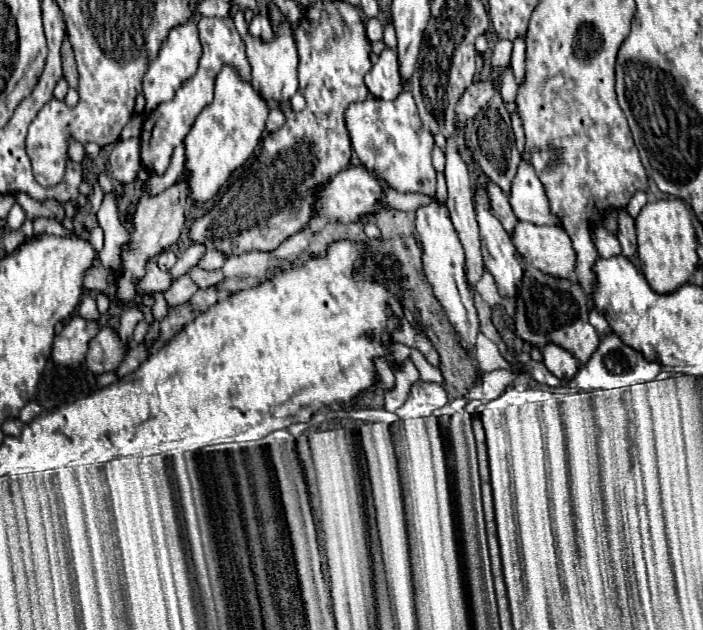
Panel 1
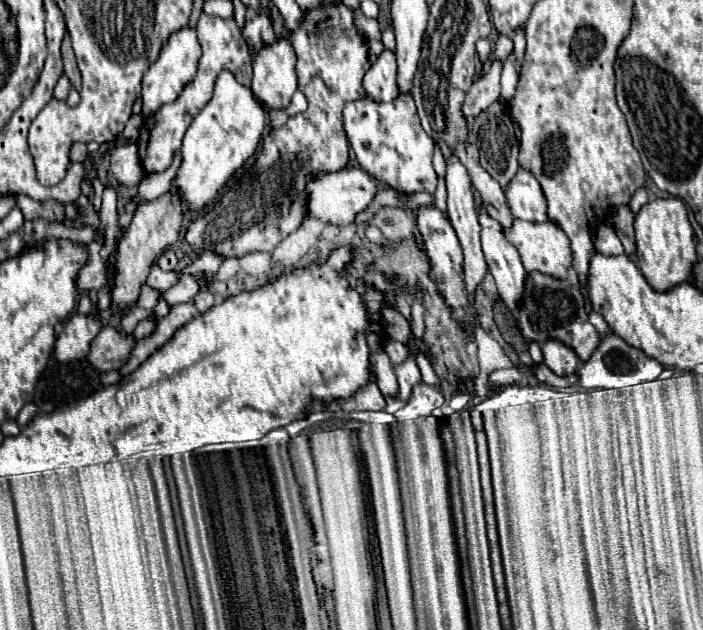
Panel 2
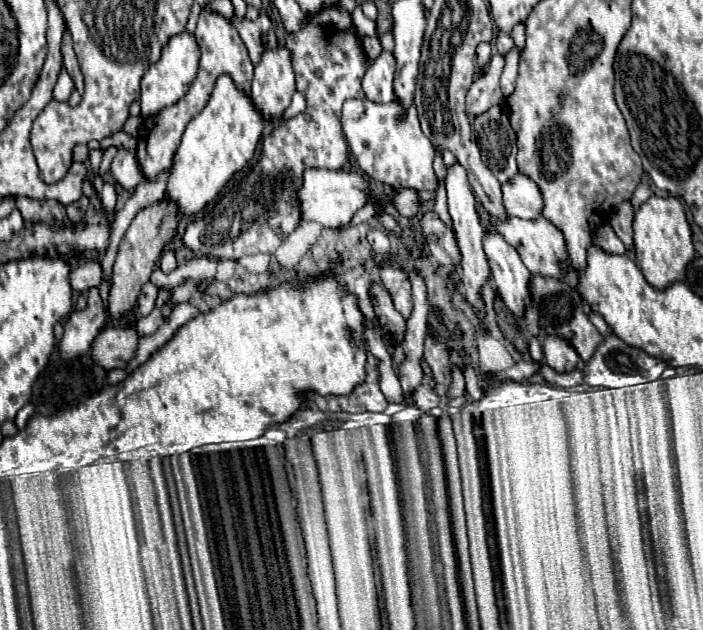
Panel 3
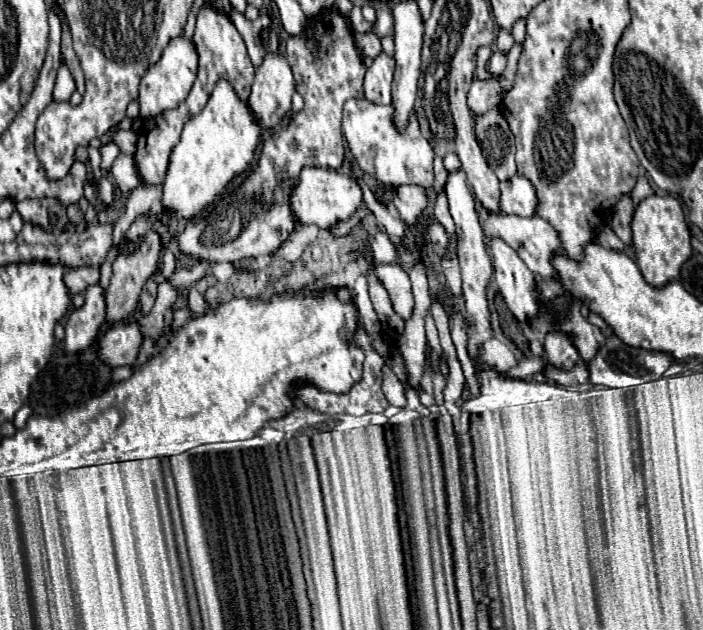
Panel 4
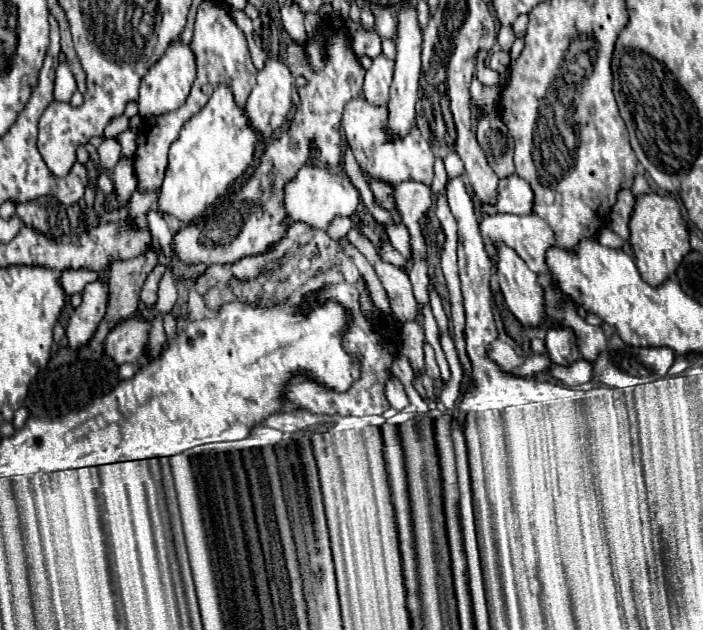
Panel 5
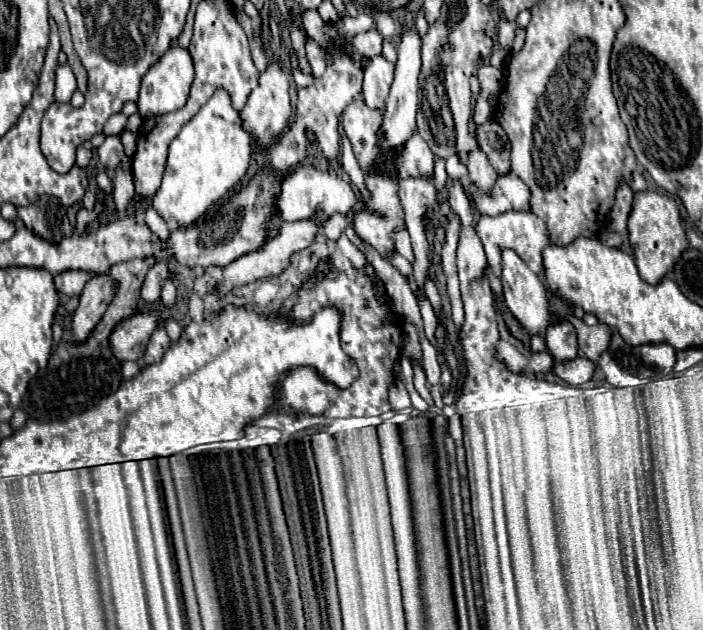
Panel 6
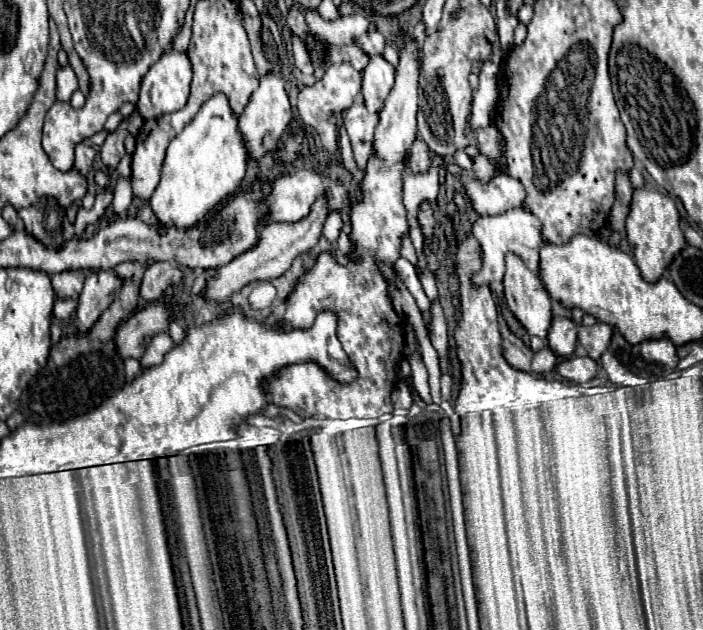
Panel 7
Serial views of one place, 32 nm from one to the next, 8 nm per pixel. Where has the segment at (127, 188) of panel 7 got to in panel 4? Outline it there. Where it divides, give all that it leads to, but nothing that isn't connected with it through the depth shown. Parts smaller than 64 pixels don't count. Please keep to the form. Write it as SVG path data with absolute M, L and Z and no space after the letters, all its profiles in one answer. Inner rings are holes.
M120 154L112 166L112 176L114 176L114 184L122 194L130 194L136 186L140 186L140 176L136 172L134 156Z

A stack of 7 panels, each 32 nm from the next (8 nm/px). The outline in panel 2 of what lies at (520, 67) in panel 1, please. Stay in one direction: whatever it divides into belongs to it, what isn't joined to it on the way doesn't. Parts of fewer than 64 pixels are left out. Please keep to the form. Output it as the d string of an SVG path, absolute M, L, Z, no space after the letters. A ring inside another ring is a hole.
M520 28L520 32L514 32L512 40L514 40L514 54L516 54L516 58L518 58L518 68L520 68L522 56L524 56L524 46L526 46L526 42L524 42L524 30Z

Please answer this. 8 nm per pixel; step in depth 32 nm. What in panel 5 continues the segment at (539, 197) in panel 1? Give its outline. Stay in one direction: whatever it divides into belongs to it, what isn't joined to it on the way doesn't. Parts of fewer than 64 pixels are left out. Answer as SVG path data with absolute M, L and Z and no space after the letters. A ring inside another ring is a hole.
M512 174L512 176L508 176L508 178L504 178L504 180L498 182L496 202L494 202L494 204L484 204L484 202L480 202L480 206L482 206L482 212L484 212L484 214L490 214L490 216L492 216L492 214L500 214L500 212L530 214L530 212L532 212L532 202L534 202L534 192L532 192L532 188L528 186L528 182L522 180L520 176Z

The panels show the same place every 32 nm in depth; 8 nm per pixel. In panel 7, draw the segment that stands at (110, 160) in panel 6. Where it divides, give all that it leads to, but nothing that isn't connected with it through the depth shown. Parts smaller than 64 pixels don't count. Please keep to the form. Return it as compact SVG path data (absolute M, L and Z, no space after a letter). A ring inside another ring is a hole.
M128 116L120 122L120 126L108 134L106 142L100 146L100 158L106 166L116 168L120 158L126 154L124 150L124 138L128 136Z

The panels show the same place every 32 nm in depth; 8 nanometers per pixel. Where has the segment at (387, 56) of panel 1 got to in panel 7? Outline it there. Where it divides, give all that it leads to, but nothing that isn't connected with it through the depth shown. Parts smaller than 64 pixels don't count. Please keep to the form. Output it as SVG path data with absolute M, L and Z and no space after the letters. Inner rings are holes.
M374 56L366 70L362 72L362 94L364 104L370 112L380 112L384 100L394 84L394 66L390 66L382 56Z

